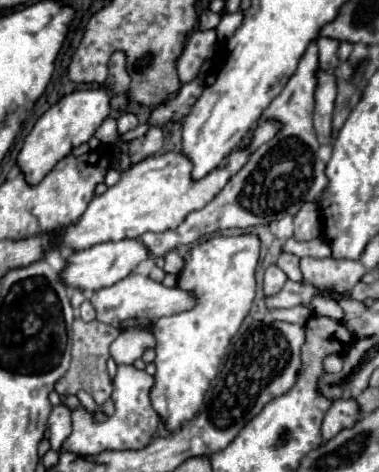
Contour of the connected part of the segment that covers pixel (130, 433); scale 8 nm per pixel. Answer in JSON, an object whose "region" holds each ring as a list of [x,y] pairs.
{"region":[[[118,366],[118,372],[114,376],[114,392],[112,400],[116,404],[116,412],[102,424],[96,424],[92,420],[92,414],[86,412],[84,408],[72,412],[72,434],[64,442],[64,450],[82,454],[82,456],[98,456],[106,450],[140,450],[144,448],[158,424],[160,416],[150,404],[150,390],[154,388],[154,378],[146,374],[144,370],[136,370],[134,366]]]}

